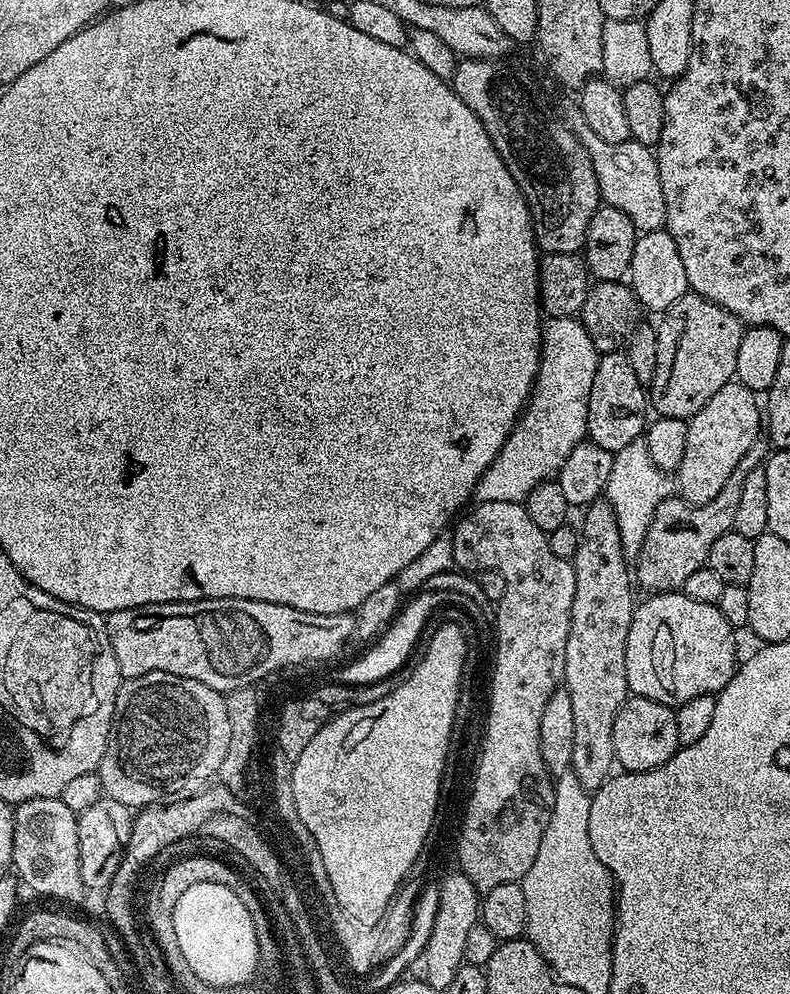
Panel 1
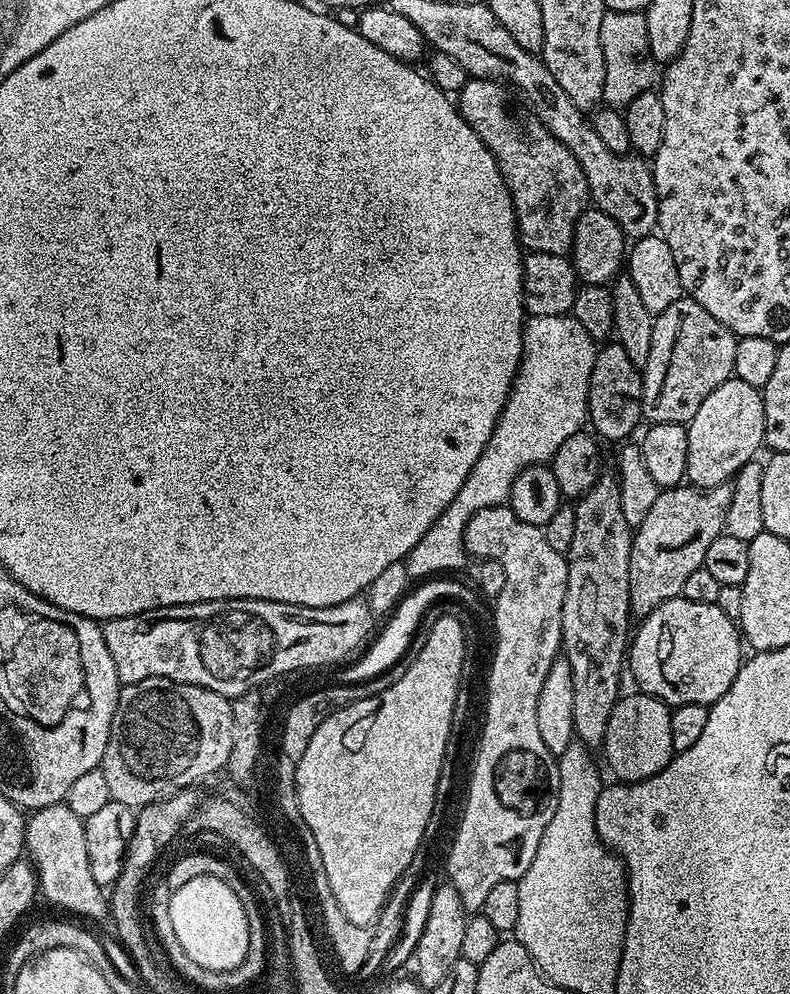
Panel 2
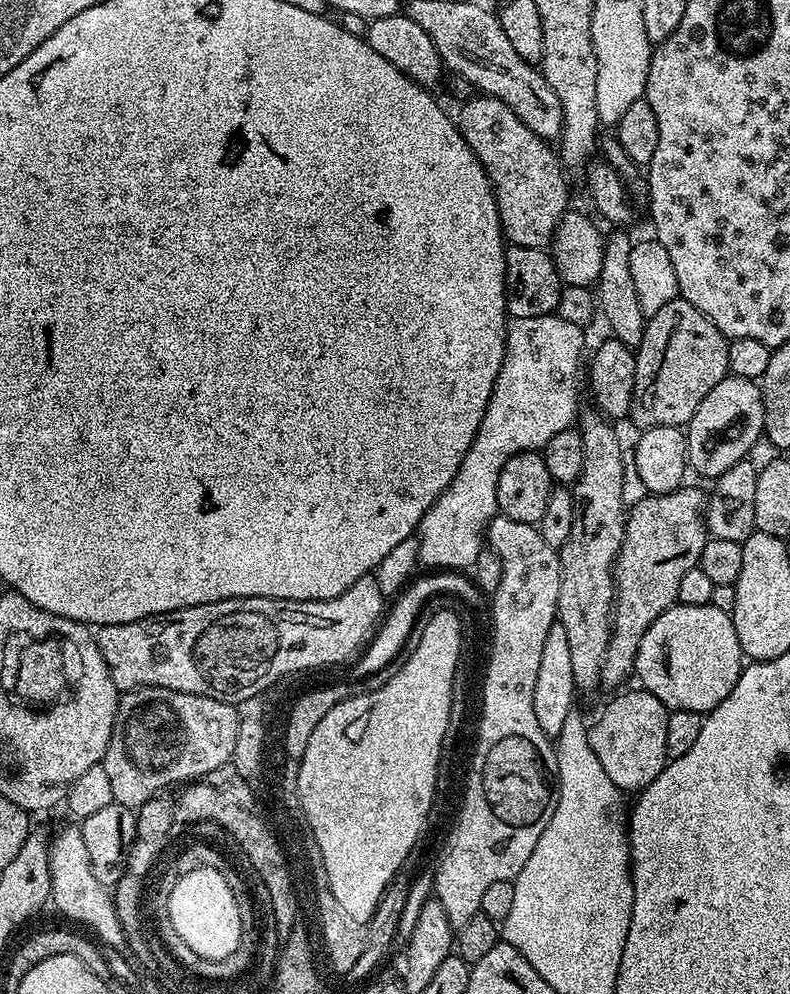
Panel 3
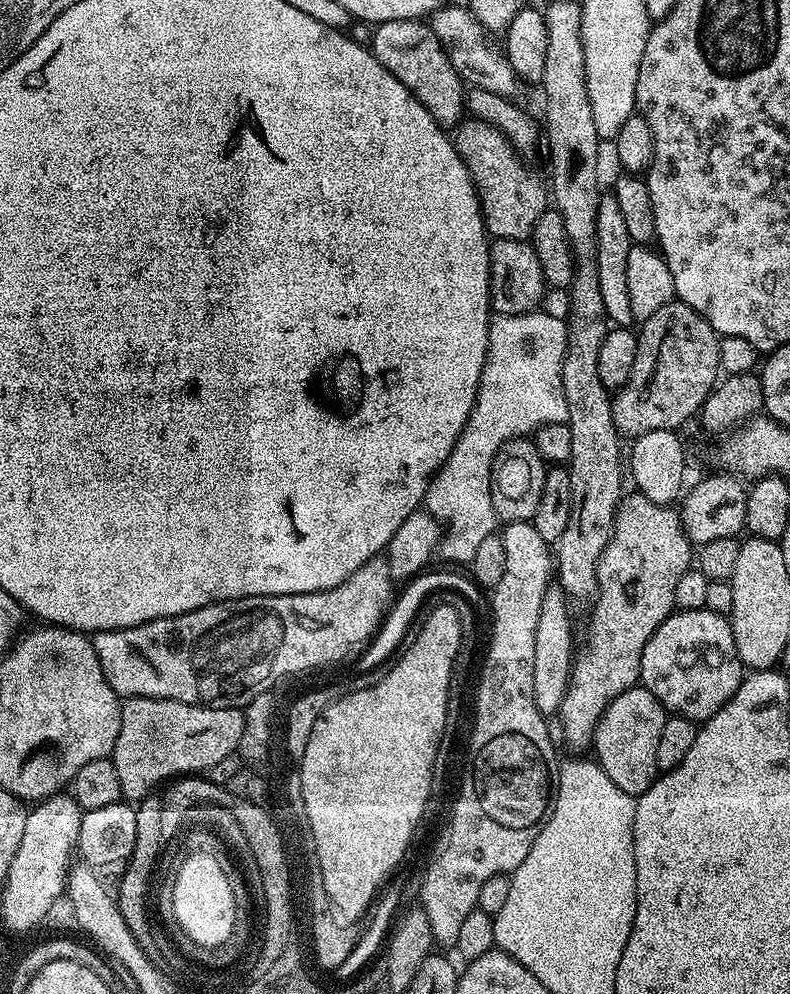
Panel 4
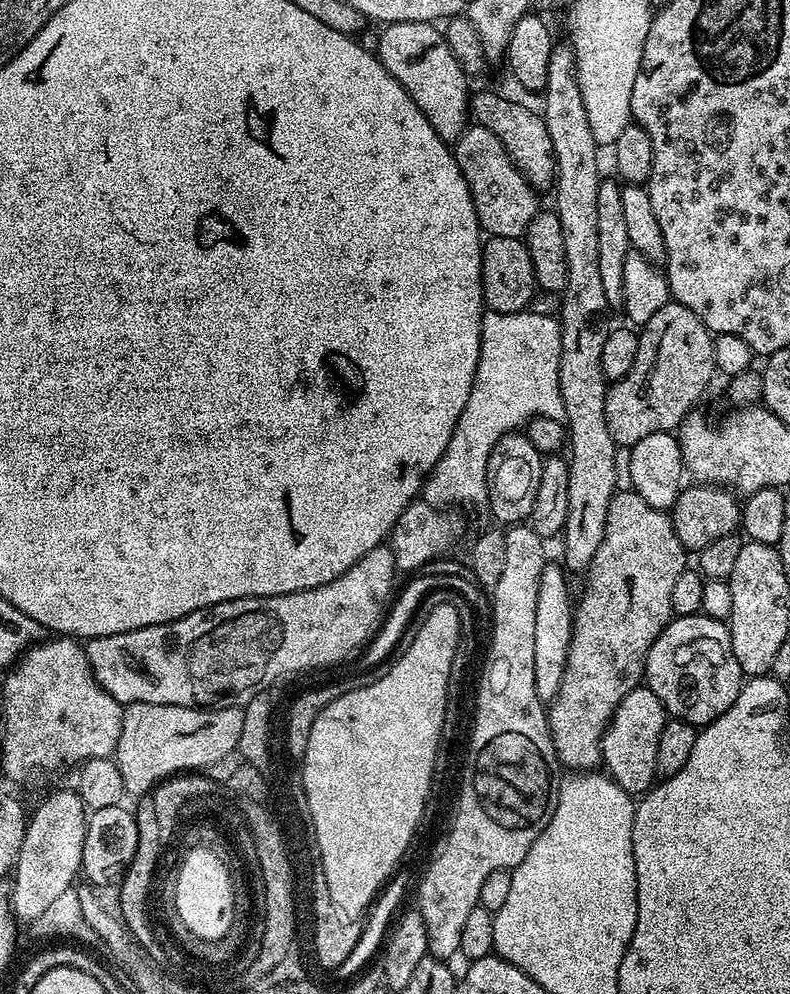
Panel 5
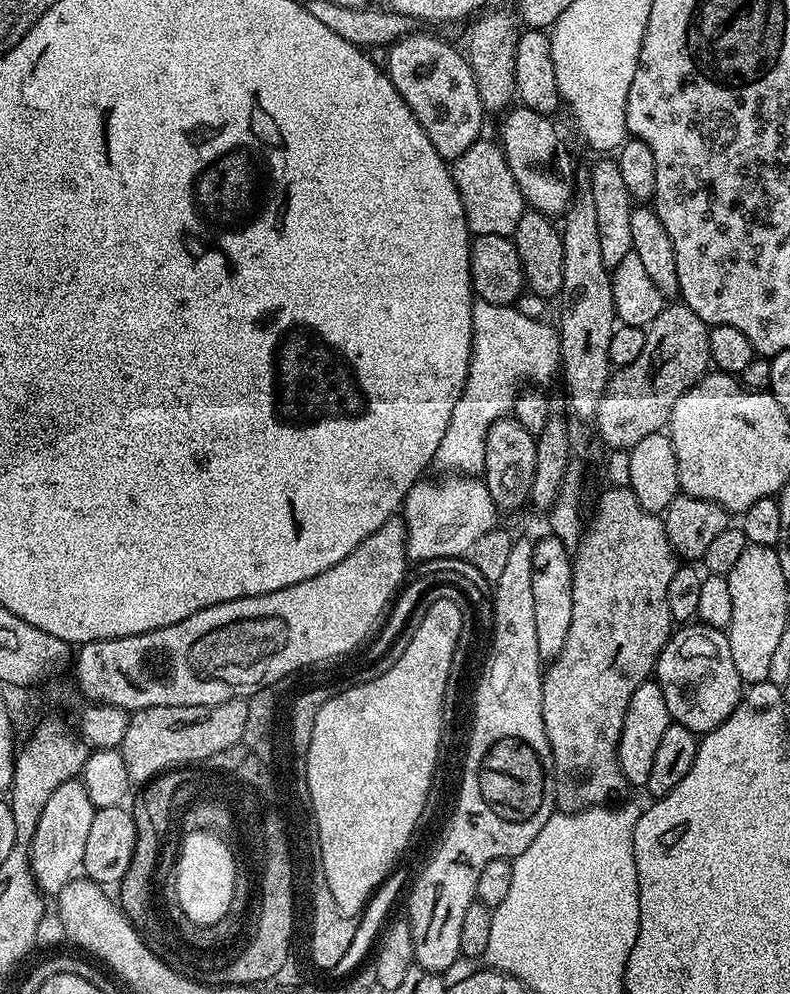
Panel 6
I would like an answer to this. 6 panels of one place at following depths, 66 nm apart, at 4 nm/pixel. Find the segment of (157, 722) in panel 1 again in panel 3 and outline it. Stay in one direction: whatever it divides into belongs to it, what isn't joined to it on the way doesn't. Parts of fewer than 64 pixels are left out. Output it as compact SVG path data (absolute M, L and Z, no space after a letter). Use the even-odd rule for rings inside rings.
M136 688L119 697L116 706L116 721L112 737L106 746L103 766L110 778L115 803L130 809L142 807L147 800L161 795L167 784L179 780L192 782L204 778L207 772L227 765L234 754L234 742L238 742L237 705L224 700L206 698L198 694L186 694L169 688Z

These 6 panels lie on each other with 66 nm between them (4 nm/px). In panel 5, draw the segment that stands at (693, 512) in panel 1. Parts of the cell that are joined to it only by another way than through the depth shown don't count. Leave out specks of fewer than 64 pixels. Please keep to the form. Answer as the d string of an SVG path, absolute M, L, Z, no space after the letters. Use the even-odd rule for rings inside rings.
M617 491L606 514L604 537L586 573L588 581L584 584L584 593L578 596L574 608L566 670L556 698L547 709L556 759L568 770L592 770L601 763L600 740L612 721L614 710L630 690L641 687L646 654L654 638L658 638L668 621L673 619L670 594L674 590L674 578L678 578L686 567L684 556L686 549L678 542L678 534L674 534L672 518L667 511L650 506L646 498L634 491Z

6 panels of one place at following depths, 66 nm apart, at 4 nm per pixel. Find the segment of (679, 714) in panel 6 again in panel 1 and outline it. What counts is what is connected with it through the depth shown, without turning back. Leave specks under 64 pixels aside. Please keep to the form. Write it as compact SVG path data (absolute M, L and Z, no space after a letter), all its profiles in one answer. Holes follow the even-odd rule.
M683 591L658 592L649 595L632 609L630 634L626 638L626 682L628 691L634 696L645 696L654 702L679 706L690 702L690 698L719 694L738 667L734 630L722 618L715 604L694 602Z

